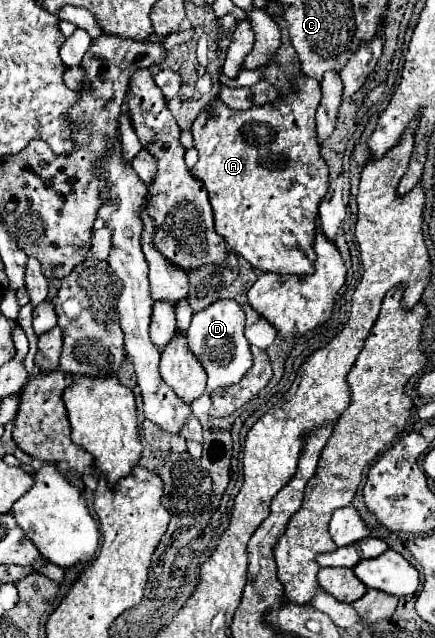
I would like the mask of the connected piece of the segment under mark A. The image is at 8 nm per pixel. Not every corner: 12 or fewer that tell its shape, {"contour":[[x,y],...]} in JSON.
{"contour":[[320,84],[192,122],[216,232],[262,272],[304,276],[328,192]]}

